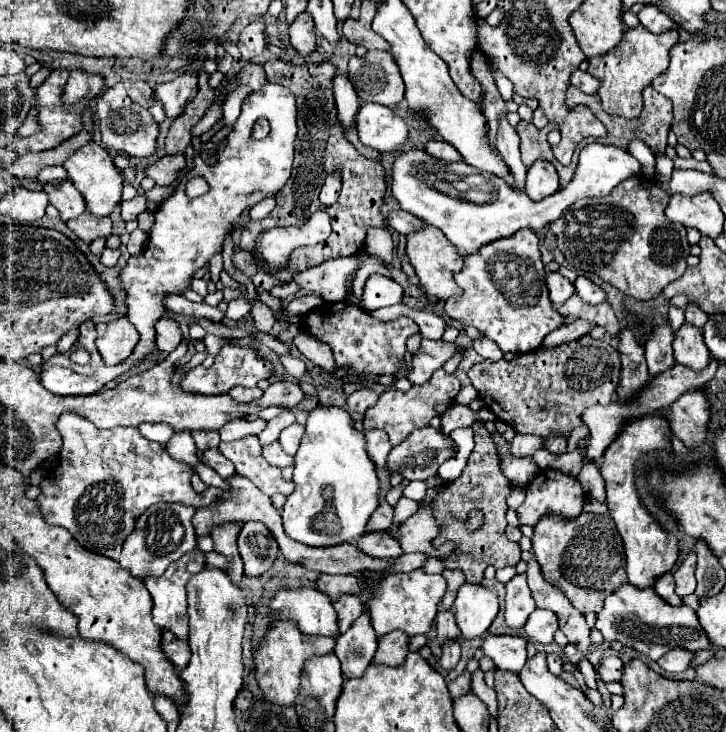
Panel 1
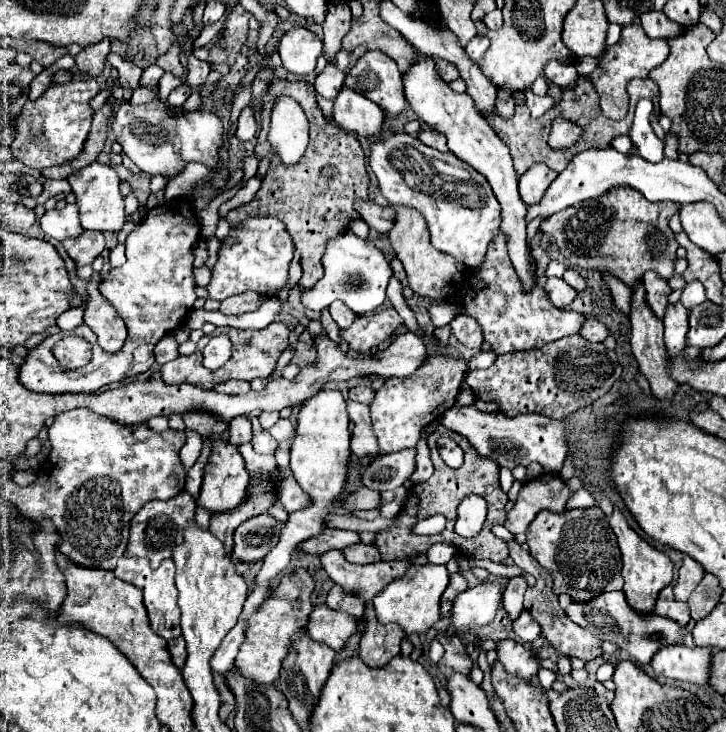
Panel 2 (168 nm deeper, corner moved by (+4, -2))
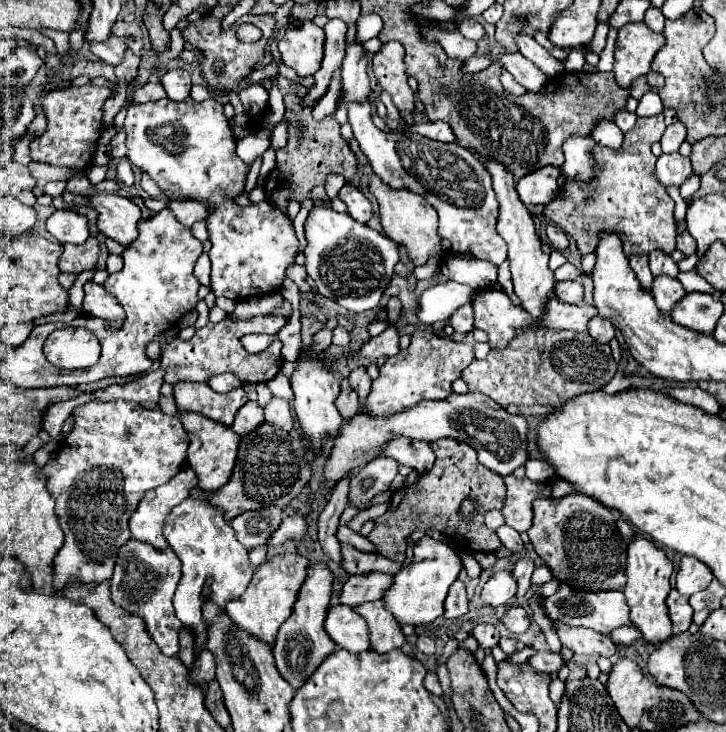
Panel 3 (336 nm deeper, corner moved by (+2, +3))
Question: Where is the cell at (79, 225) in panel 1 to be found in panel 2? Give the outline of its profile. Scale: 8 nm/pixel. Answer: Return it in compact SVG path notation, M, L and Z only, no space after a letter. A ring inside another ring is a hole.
M83 230L79 238L63 240L67 254L77 262L77 266L91 264L105 248L105 236L97 230Z

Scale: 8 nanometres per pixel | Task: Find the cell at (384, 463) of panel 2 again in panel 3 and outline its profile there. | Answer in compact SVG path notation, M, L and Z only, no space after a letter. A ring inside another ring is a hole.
M379 457L365 467L361 467L357 473L351 477L351 487L349 487L349 503L353 507L367 509L371 505L371 499L383 491L389 489L393 477L397 475L399 463L389 457Z

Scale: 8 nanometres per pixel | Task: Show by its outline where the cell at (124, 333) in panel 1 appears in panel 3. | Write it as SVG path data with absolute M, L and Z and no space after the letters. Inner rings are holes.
M93 281L85 283L83 309L85 309L87 315L105 319L115 329L119 329L121 323L123 323L123 319L125 319L125 311L117 303L117 299L113 299L113 295L109 295L105 291L105 287L101 287L101 285L93 283Z

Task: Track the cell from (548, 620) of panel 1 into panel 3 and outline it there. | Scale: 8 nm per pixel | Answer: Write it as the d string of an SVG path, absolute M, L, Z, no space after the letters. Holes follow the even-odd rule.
M515 605L515 607L509 607L503 617L501 617L501 623L511 631L511 633L525 633L529 629L529 613L527 609Z

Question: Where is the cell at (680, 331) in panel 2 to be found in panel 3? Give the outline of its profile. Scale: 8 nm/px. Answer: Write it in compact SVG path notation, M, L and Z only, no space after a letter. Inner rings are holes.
M657 275L653 279L653 287L651 293L655 297L657 307L663 313L671 313L671 309L675 307L677 301L681 301L681 297L685 295L683 285L679 283L679 279L669 279L667 275Z

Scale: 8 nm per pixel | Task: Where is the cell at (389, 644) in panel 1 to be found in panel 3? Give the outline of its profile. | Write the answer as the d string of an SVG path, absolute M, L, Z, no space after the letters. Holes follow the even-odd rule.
M381 601L357 605L355 611L361 613L369 625L373 651L387 653L387 651L399 649L405 643L405 635L401 633L399 623L393 619L393 615L385 609L385 605Z

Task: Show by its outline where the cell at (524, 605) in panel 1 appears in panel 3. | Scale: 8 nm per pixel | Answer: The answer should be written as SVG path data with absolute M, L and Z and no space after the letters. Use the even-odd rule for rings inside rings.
M519 559L515 563L515 567L513 567L513 577L515 577L517 585L519 585L519 589L517 589L517 597L519 599L531 587L531 573L533 573L533 569L535 569L535 563L531 559Z

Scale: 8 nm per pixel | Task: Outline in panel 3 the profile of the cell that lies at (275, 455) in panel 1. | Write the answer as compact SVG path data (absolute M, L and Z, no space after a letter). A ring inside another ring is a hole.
M247 401L239 411L231 425L231 429L239 435L247 435L263 423L263 409L255 401Z

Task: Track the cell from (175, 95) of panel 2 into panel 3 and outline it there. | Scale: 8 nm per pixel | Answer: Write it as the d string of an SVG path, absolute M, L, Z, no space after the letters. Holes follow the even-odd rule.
M177 67L177 69L171 69L167 71L163 77L161 77L161 83L165 87L165 93L169 99L175 99L175 101L183 101L189 97L189 91L191 91L191 77L185 69Z

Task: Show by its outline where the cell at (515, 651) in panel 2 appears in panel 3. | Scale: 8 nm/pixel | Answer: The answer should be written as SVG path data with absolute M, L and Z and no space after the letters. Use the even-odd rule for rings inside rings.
M537 651L527 663L541 673L553 673L567 665L565 659L561 657L561 653L553 653L553 651Z

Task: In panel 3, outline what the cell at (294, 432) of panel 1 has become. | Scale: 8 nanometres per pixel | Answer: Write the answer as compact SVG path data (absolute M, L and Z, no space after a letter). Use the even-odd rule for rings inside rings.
M273 397L265 407L265 421L271 423L271 425L277 425L285 431L291 431L293 429L293 417L291 417L291 405L285 401L285 399L279 399L279 397Z

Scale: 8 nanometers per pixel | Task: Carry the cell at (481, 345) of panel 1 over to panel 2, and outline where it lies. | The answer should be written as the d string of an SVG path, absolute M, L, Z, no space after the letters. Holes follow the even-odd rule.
M457 316L451 322L451 330L455 334L455 338L465 344L467 348L471 348L473 352L479 352L483 346L483 336L481 336L481 328L473 318L467 316Z

